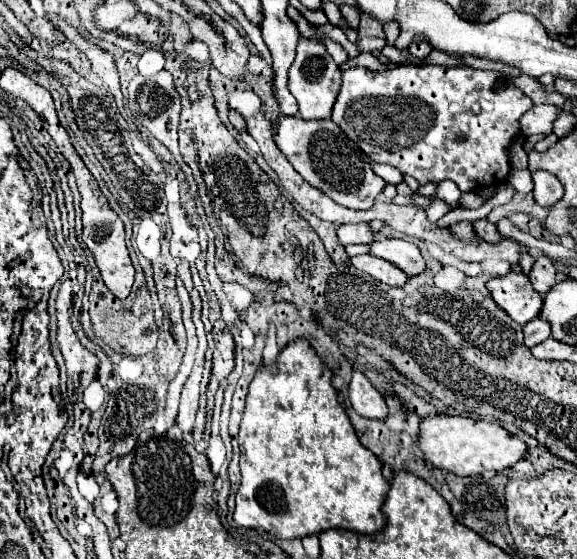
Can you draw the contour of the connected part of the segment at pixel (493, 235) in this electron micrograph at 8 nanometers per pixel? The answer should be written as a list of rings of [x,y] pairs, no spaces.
[[[488,218],[476,220],[476,222],[472,222],[472,226],[474,226],[474,230],[476,230],[478,235],[487,242],[496,243],[501,239],[501,235],[496,230],[496,226]]]

